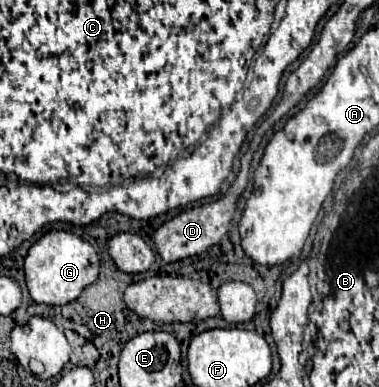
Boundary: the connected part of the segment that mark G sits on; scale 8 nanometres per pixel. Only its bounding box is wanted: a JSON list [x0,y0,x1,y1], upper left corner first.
[24,230,100,306]

